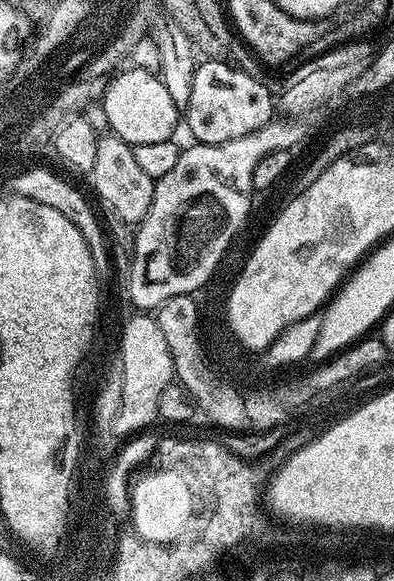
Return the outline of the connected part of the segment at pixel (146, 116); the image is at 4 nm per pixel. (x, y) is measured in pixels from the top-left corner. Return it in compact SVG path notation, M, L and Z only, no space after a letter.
M142 66L126 69L125 74L115 74L108 79L101 103L105 108L109 129L132 146L149 142L165 142L176 134L175 123L180 123L181 112L176 108L169 90L154 71L146 72Z

